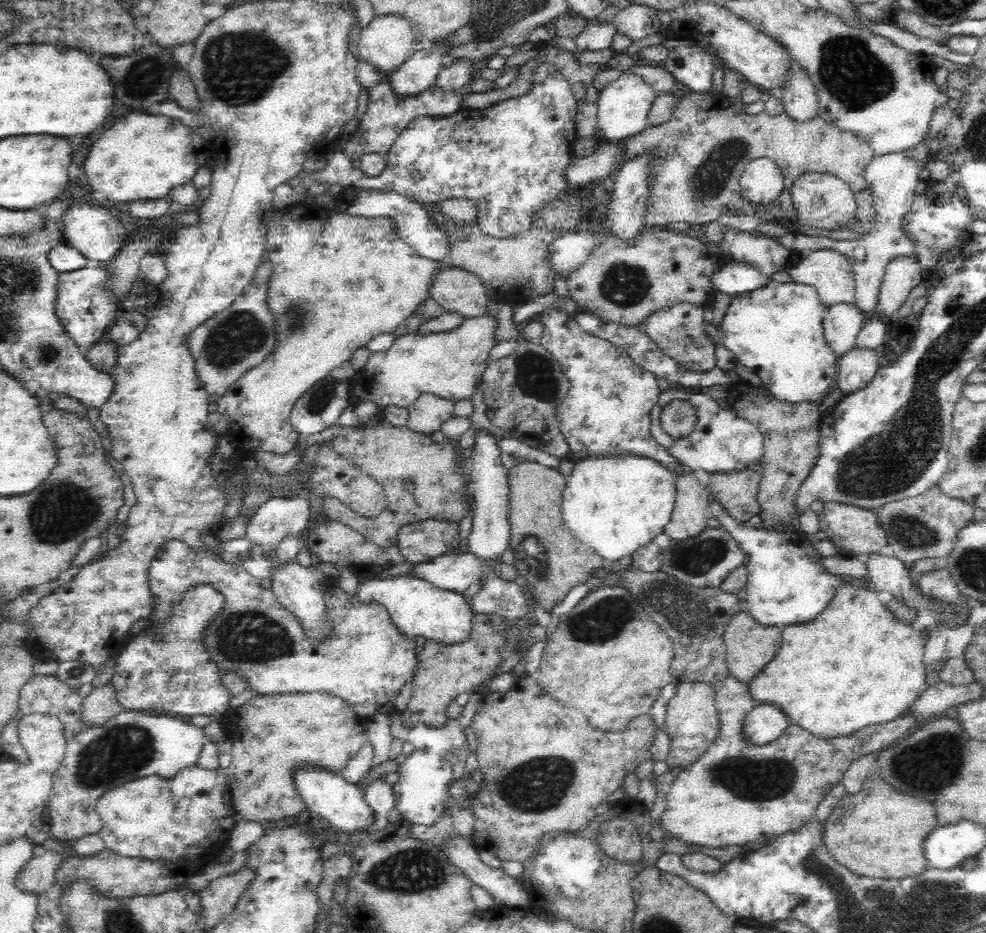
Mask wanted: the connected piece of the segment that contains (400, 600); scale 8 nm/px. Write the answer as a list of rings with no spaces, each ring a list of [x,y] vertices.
[[[414,572],[386,578],[368,577],[363,582],[358,581],[356,594],[363,602],[378,600],[384,604],[402,633],[412,637],[422,635],[444,643],[466,640],[471,633],[472,620],[476,615],[471,602],[466,600],[463,593],[441,589]]]

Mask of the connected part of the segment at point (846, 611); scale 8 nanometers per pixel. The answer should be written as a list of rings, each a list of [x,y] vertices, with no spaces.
[[[840,583],[834,589],[832,600],[812,620],[781,628],[782,648],[750,682],[754,699],[758,703],[782,705],[790,723],[800,724],[814,736],[827,739],[843,737],[866,725],[890,722],[907,714],[928,687],[924,663],[928,631],[912,627],[912,623],[888,607],[880,602],[874,589]]]

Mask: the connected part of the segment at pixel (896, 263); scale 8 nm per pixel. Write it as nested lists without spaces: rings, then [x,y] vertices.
[[[914,254],[900,255],[891,260],[878,283],[878,294],[871,311],[894,319],[908,293],[922,281],[919,268],[920,263]]]

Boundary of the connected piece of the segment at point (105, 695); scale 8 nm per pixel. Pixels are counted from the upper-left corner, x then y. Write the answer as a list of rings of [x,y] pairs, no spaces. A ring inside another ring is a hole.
[[[112,680],[94,688],[83,701],[82,719],[88,721],[88,723],[101,723],[109,716],[114,716],[114,713],[124,710],[120,701],[118,701],[116,685]]]

